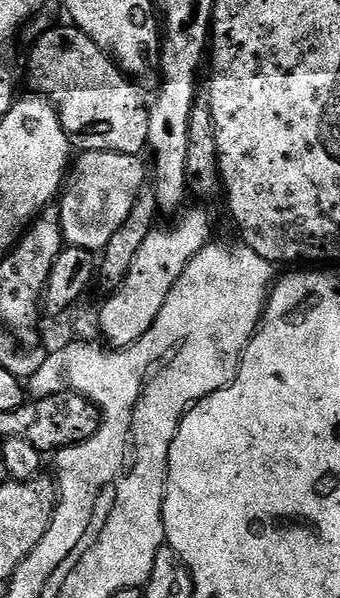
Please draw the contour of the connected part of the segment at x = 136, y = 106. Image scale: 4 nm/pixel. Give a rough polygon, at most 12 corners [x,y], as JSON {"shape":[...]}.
{"shape":[[51,26],[30,83],[79,152],[143,154],[147,100],[81,29]]}

